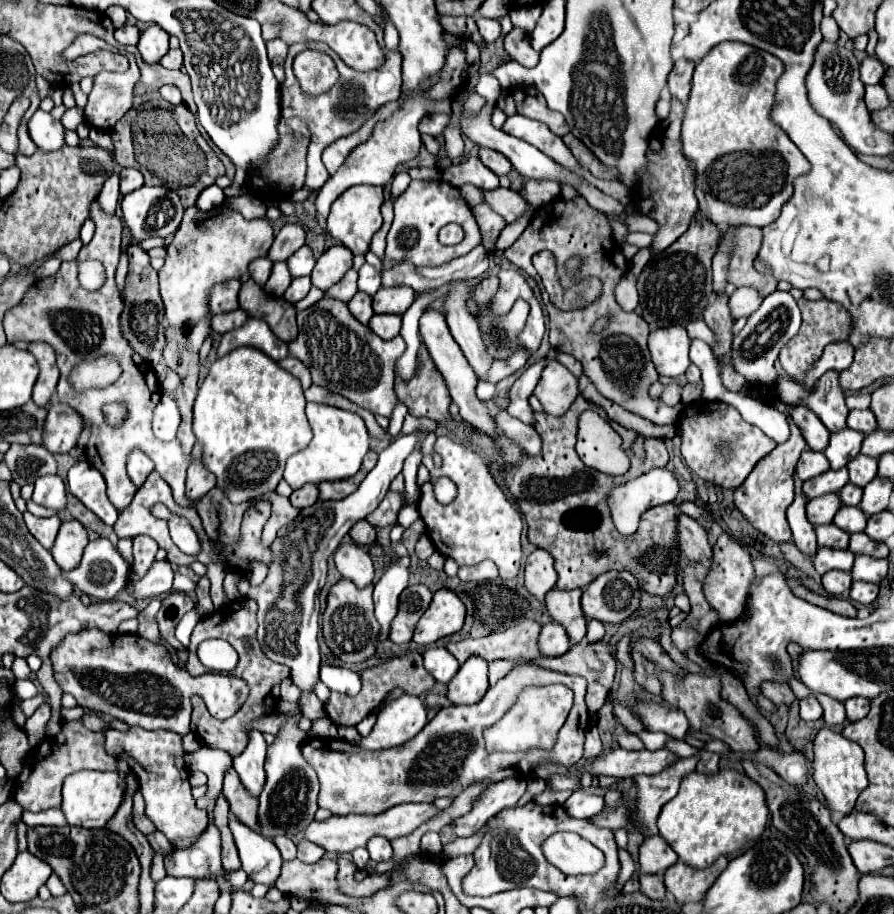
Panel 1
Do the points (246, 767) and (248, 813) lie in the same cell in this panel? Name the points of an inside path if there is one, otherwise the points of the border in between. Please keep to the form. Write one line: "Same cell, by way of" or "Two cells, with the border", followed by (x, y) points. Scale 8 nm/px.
Two cells, with the border (233, 767), (237, 771), (237, 774), (239, 774), (239, 778), (241, 778), (243, 786), (245, 786), (247, 792), (249, 792), (251, 796)

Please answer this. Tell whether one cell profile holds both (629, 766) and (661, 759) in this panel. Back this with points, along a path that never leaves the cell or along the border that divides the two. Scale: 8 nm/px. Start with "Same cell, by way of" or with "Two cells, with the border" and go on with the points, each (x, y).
Same cell, by way of (645, 764)

